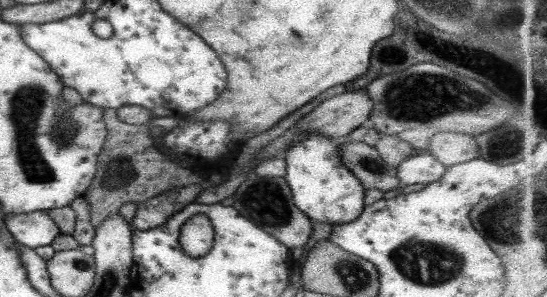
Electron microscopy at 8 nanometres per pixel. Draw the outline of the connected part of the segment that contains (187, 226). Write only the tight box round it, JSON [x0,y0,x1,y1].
[178,214,214,258]

